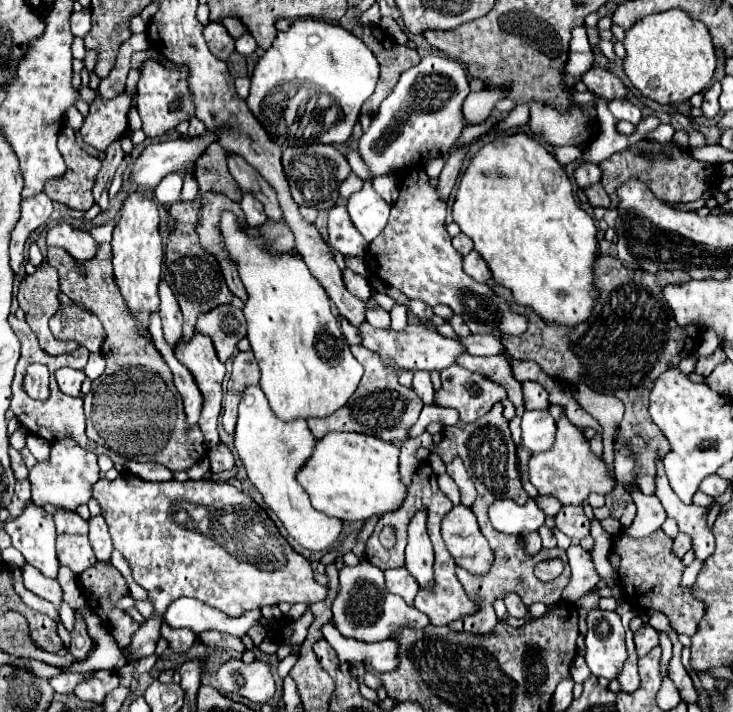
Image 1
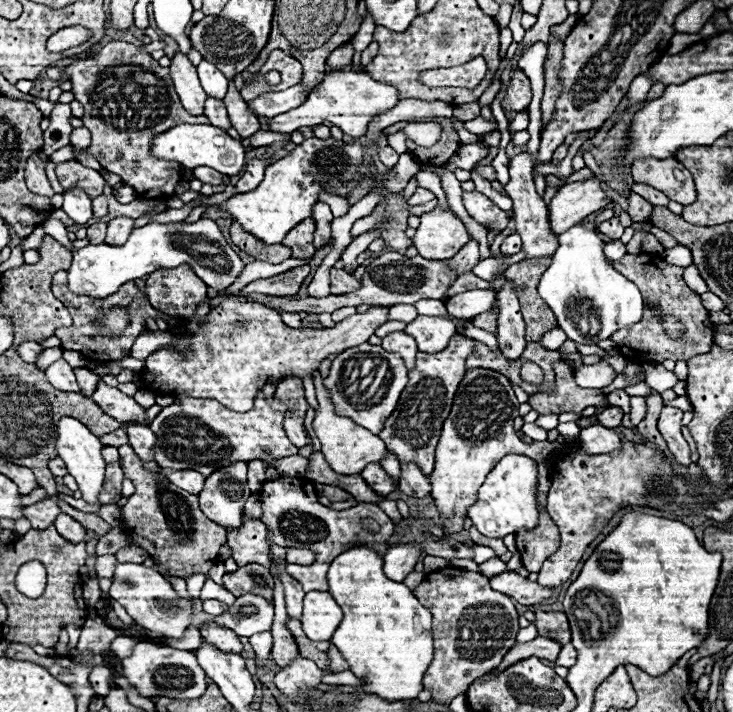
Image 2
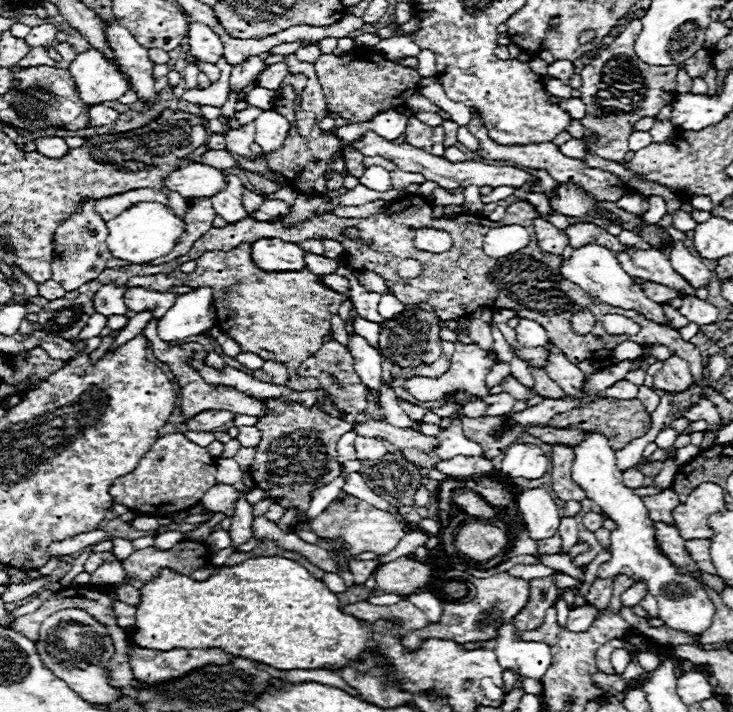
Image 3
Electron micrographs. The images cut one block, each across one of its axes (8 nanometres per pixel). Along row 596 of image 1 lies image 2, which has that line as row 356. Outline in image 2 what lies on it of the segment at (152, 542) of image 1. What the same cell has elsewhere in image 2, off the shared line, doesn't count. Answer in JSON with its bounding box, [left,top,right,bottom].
[140,298,388,412]

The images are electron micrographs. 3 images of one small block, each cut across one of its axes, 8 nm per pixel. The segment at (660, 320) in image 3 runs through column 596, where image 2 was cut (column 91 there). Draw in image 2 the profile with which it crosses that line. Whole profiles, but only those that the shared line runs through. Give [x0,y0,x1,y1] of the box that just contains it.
[68,218,244,298]

